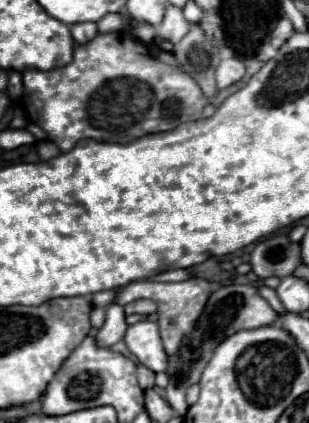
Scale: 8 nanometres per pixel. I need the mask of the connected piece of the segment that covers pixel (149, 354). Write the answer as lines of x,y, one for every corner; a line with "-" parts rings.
139,321
131,325
125,333
125,343
139,363
153,369
155,373
165,373
167,353
159,335
159,325
155,321

